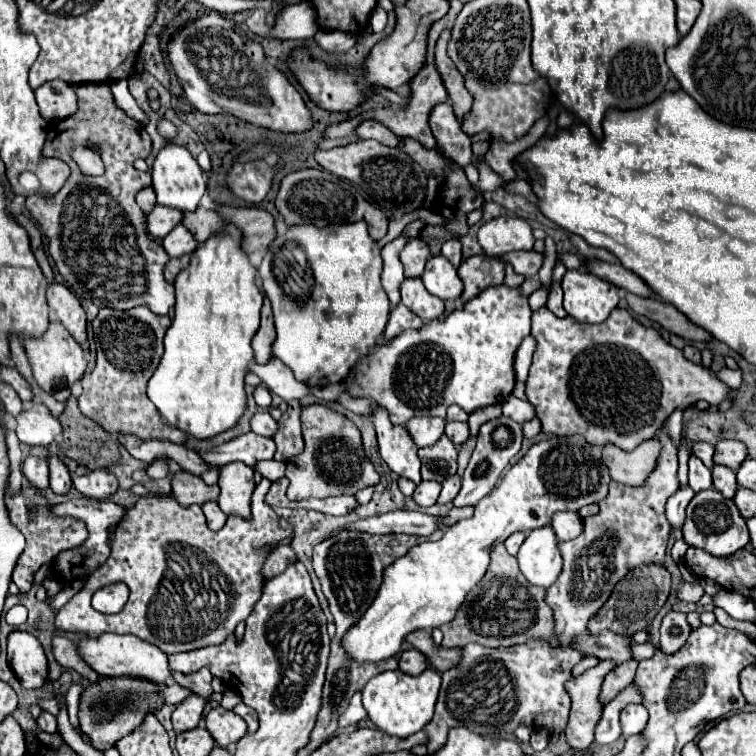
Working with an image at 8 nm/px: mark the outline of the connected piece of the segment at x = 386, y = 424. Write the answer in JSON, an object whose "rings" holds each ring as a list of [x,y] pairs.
{"rings":[[[375,408],[371,420],[377,430],[379,454],[387,462],[387,466],[397,476],[409,478],[415,484],[419,484],[421,482],[421,474],[419,474],[421,460],[417,456],[417,446],[411,440],[409,432],[403,426],[391,424],[387,412],[381,408]]]}

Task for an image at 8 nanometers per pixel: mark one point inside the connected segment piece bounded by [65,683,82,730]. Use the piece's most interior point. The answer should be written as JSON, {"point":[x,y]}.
{"point":[72,697]}

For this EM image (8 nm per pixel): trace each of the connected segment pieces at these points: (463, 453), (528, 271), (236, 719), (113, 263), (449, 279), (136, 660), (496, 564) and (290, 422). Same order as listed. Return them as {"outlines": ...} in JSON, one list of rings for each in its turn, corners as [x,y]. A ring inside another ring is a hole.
{"outlines":[[[[470,436],[469,440],[465,442],[465,444],[461,444],[458,446],[458,468],[457,474],[462,477],[469,462],[469,456],[471,456],[471,452],[473,452],[473,446],[476,445],[477,437]]],[[[531,250],[531,252],[511,252],[511,254],[505,254],[501,256],[501,260],[507,260],[513,270],[517,274],[523,274],[523,276],[535,276],[543,264],[543,254]]],[[[221,706],[213,708],[207,718],[205,718],[205,726],[209,730],[209,734],[215,738],[215,742],[219,746],[227,746],[231,742],[241,740],[247,734],[247,724],[241,716],[237,716],[235,712],[223,710]]],[[[75,84],[75,92],[79,98],[79,110],[75,116],[55,122],[47,128],[47,140],[43,146],[45,158],[59,158],[69,164],[71,176],[65,180],[63,188],[53,194],[33,194],[27,198],[27,210],[37,220],[45,236],[49,238],[49,254],[59,270],[59,274],[65,278],[65,284],[71,288],[71,292],[79,298],[91,300],[99,308],[113,308],[113,310],[129,310],[135,306],[149,306],[155,314],[167,314],[175,304],[175,290],[173,284],[165,282],[163,268],[169,260],[165,248],[151,240],[143,230],[145,214],[135,202],[135,194],[151,184],[151,176],[147,172],[139,172],[133,168],[133,162],[137,158],[147,158],[151,154],[151,138],[145,132],[143,124],[131,120],[113,100],[109,84]],[[87,142],[95,142],[101,146],[101,158],[105,164],[103,176],[83,176],[77,170],[77,164],[73,164],[69,152],[73,146]]],[[[441,252],[433,254],[427,260],[421,280],[425,288],[441,300],[459,300],[463,292],[463,282],[457,276],[457,270],[449,264],[445,256],[441,256]]],[[[101,634],[97,638],[85,636],[75,644],[75,648],[81,660],[99,676],[139,676],[139,678],[153,680],[157,684],[171,682],[167,654],[159,652],[159,648],[155,648],[153,644],[147,644],[145,640],[139,640],[137,636],[131,636],[131,634],[127,636]]],[[[503,544],[491,550],[491,564],[483,580],[467,594],[467,600],[459,606],[455,618],[441,626],[443,648],[463,648],[469,642],[477,642],[489,648],[509,648],[525,644],[529,640],[543,640],[553,648],[559,648],[555,636],[553,610],[545,604],[545,588],[533,586],[519,570],[517,558],[513,558]]],[[[293,400],[289,402],[287,412],[281,416],[281,420],[277,422],[279,428],[273,436],[275,444],[277,444],[277,452],[275,452],[275,460],[287,462],[291,456],[299,454],[303,450],[303,438],[301,438],[301,422],[299,422],[299,402]]]]}

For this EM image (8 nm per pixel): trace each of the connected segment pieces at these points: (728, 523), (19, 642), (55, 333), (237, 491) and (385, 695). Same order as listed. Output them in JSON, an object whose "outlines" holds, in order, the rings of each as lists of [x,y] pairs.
{"outlines":[[[[715,488],[701,490],[699,494],[693,496],[691,504],[687,506],[687,520],[683,524],[683,538],[689,546],[703,548],[703,550],[711,552],[713,556],[731,556],[733,552],[747,546],[751,540],[745,518],[741,516],[735,502],[725,498]]],[[[11,632],[7,656],[23,688],[41,688],[47,682],[47,658],[39,640],[29,632]]],[[[51,320],[49,328],[43,336],[39,336],[39,338],[25,336],[23,348],[27,352],[29,364],[33,368],[33,378],[39,384],[39,388],[49,392],[51,396],[55,396],[55,400],[67,402],[67,398],[71,396],[73,382],[77,382],[85,374],[85,368],[87,368],[87,360],[83,356],[81,344],[71,338],[71,334],[67,332],[67,328],[63,328],[63,324],[59,324],[57,320]]],[[[227,464],[219,468],[219,500],[217,504],[225,514],[249,516],[249,502],[255,490],[253,468],[247,464]]],[[[427,668],[419,676],[409,676],[403,674],[401,670],[387,670],[371,678],[369,684],[363,688],[363,706],[377,728],[381,728],[391,736],[405,738],[423,730],[431,722],[435,712],[435,702],[439,696],[439,686],[441,686],[441,674],[431,668]]]]}

